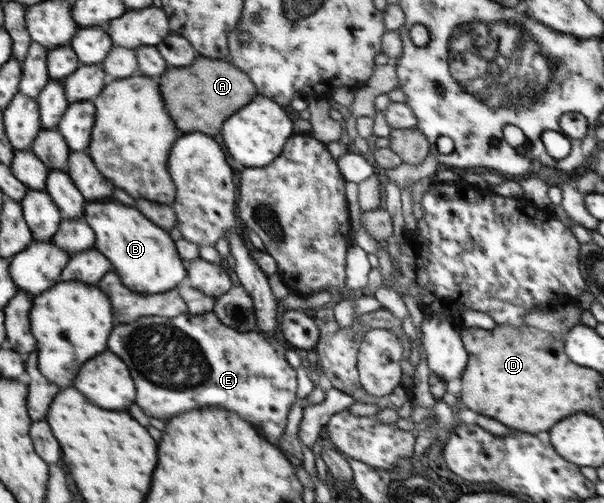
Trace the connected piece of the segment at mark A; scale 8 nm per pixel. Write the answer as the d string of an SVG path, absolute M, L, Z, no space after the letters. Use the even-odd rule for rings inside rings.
M196 58L196 62L186 68L169 66L162 76L162 96L166 98L166 106L170 106L170 116L178 122L178 128L184 132L220 134L222 122L232 116L230 112L240 110L259 94L256 84L244 72L230 60L222 62L210 58Z

